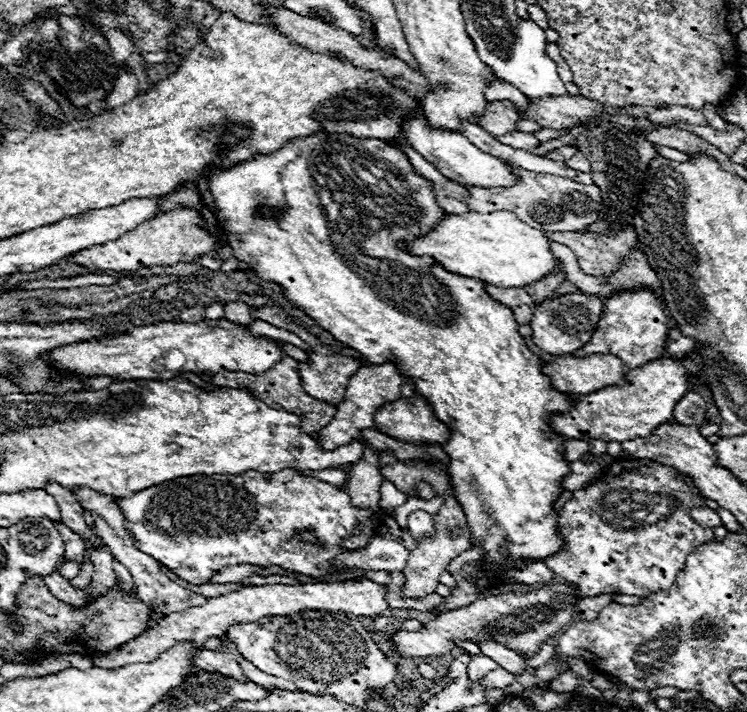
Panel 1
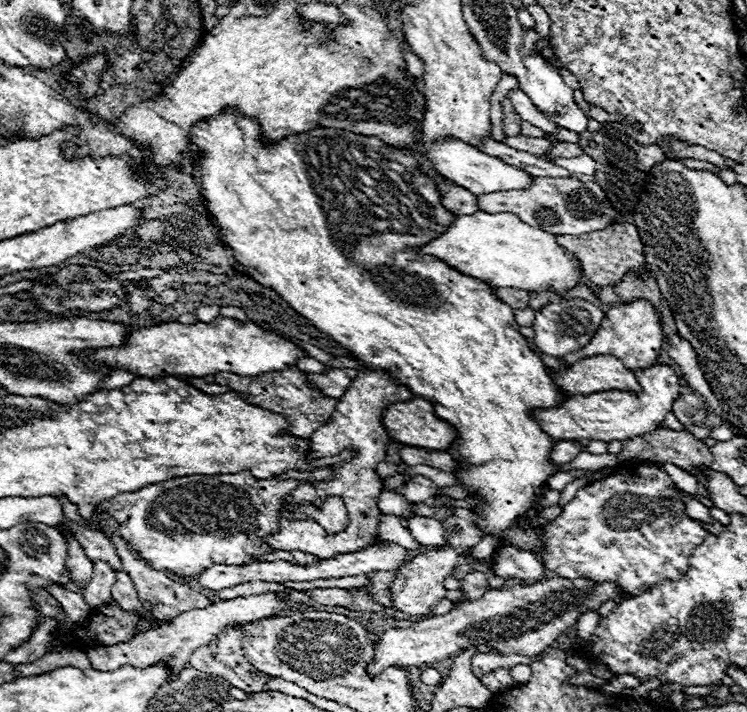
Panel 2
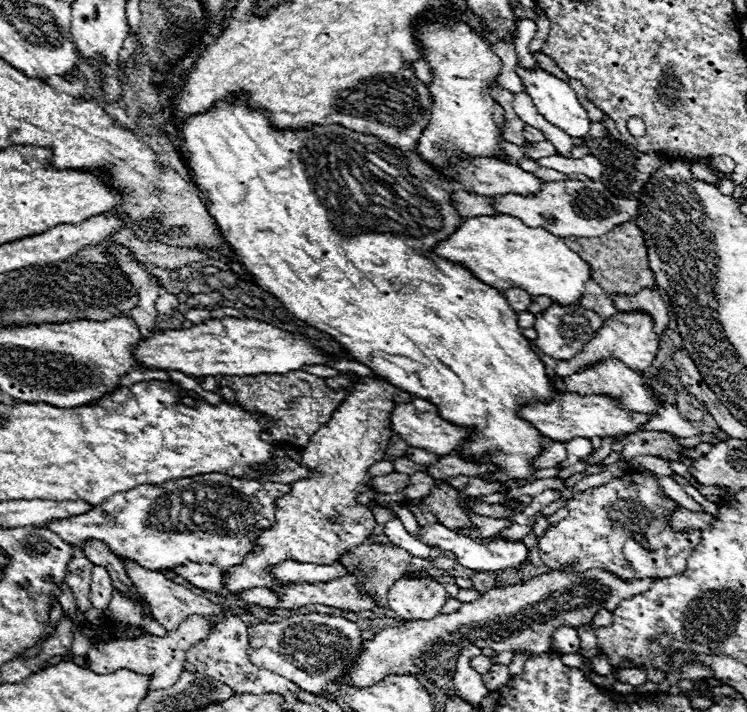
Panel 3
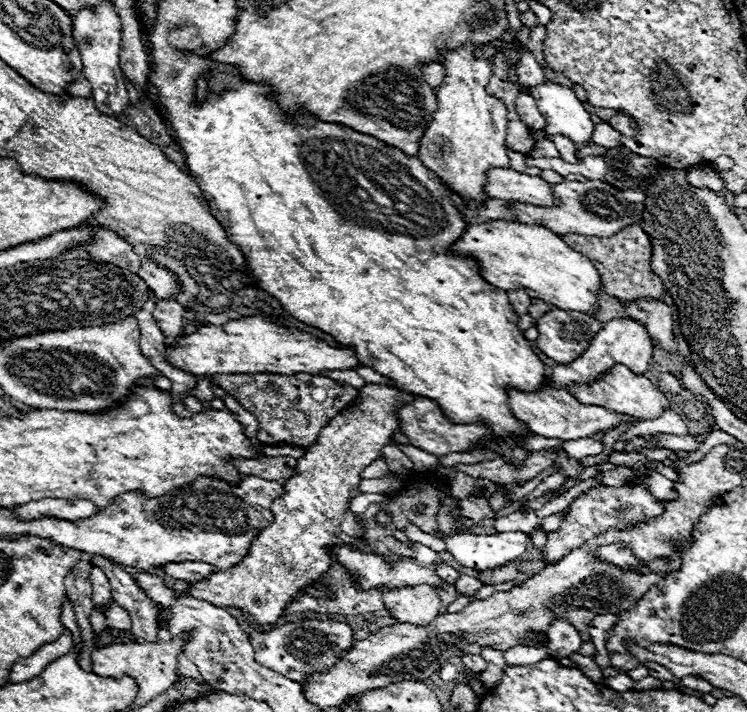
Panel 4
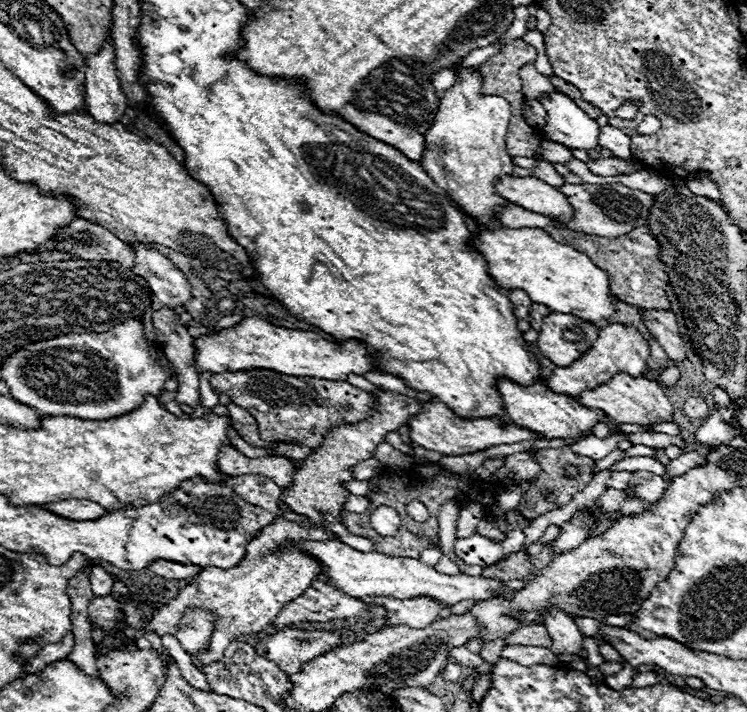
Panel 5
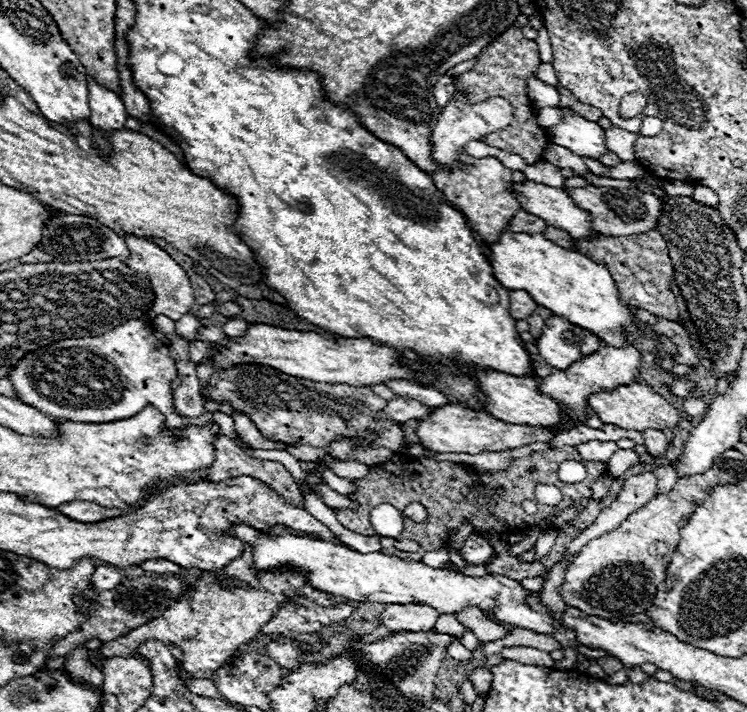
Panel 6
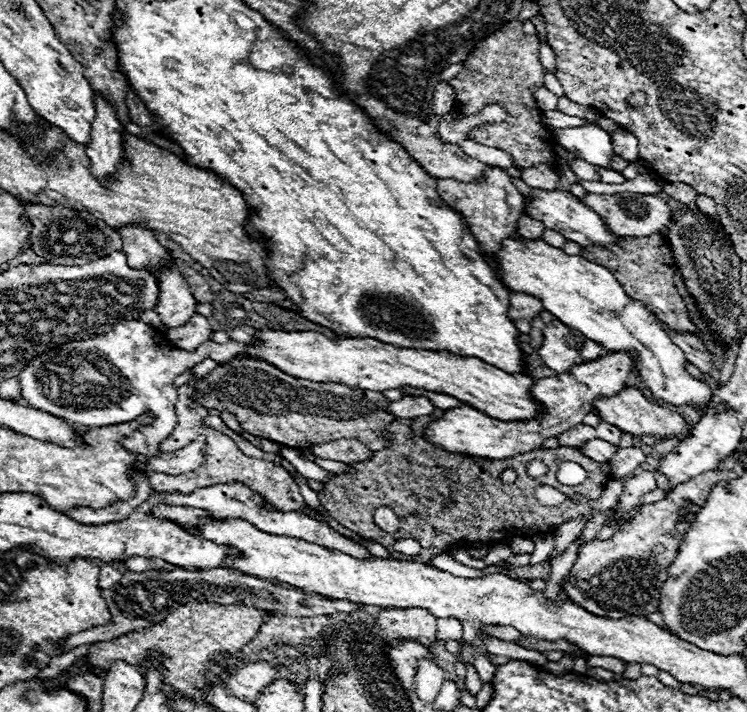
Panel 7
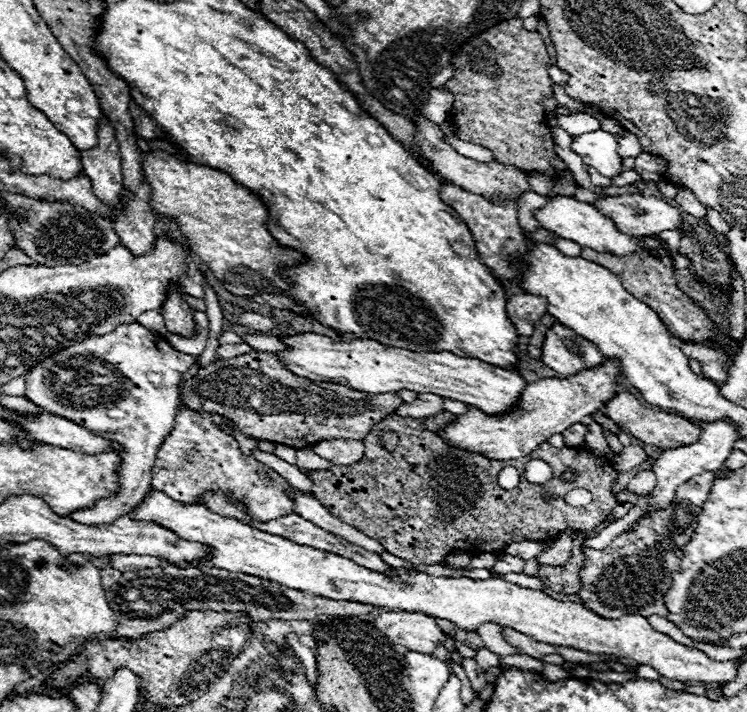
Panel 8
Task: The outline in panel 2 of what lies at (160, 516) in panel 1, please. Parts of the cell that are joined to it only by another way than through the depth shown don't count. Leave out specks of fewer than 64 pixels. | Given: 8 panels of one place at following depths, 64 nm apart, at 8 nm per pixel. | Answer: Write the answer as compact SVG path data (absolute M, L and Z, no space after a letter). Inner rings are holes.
M250 472L242 474L194 474L190 478L172 478L170 482L160 482L154 486L144 486L134 494L118 494L108 502L102 502L106 510L118 520L118 534L130 544L132 550L140 554L150 566L156 570L170 570L178 576L192 578L200 574L204 568L214 564L226 566L240 566L246 562L272 562L283 560L296 564L312 564L320 559L311 554L297 550L279 551L266 549L262 538L266 534L278 532L278 510L282 508L282 498L298 486L298 480L284 480L278 482L276 476L268 480L258 480ZM329 497L321 507L315 505L293 507L292 518L296 520L316 518L330 534L334 534L346 526L346 508L339 497Z

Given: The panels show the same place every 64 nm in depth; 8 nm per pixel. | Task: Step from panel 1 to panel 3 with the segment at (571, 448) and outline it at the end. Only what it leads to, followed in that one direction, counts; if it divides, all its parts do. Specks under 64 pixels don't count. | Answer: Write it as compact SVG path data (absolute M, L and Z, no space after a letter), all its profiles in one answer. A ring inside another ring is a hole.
M548 442L548 444L544 446L544 450L540 452L540 458L536 458L536 460L532 462L532 468L534 468L534 470L552 468L552 466L560 464L562 460L566 460L564 444L560 444L560 442Z

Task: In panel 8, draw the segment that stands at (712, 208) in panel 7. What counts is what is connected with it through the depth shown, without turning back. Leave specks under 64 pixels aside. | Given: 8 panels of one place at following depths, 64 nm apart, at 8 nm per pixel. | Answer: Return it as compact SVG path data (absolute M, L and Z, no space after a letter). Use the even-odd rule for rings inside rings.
M708 208L708 224L718 232L718 234L728 234L730 232L730 226L728 226L728 222L724 222L722 218L720 218L720 214L716 212L716 210L710 210Z

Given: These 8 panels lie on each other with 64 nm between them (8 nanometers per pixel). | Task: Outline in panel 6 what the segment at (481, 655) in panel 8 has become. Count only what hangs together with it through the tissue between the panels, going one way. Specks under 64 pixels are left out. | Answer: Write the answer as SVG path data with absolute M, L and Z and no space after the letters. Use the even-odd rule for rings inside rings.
M478 666L478 668L474 668L470 680L474 682L478 694L484 694L484 692L488 692L490 686L492 686L492 672L490 672L490 668L486 668L486 666Z

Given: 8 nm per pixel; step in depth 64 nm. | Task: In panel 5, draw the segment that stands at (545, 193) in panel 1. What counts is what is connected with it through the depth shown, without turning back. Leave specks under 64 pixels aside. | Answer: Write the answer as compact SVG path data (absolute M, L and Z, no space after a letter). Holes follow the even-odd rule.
M564 184L560 192L568 198L570 206L574 208L576 216L568 224L558 224L562 228L570 230L580 230L586 234L596 234L596 236L622 236L638 226L648 226L648 214L654 204L654 196L626 188L622 184L606 184L606 186L596 186L596 184Z

